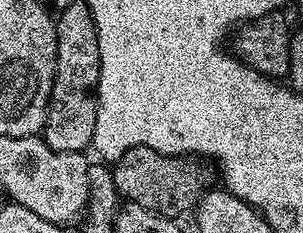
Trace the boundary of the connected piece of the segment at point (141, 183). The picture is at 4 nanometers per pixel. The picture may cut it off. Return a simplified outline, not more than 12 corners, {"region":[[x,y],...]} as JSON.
{"region":[[143,145],[110,167],[121,200],[189,214],[209,190],[199,158]]}

